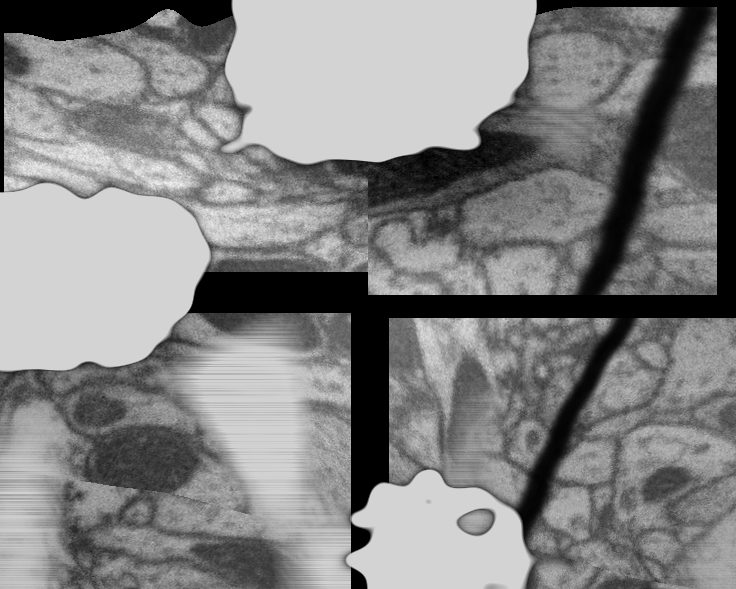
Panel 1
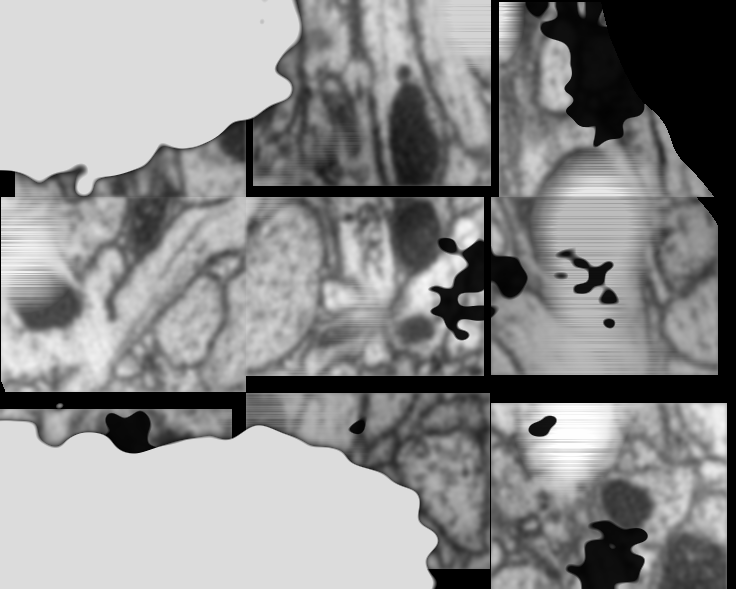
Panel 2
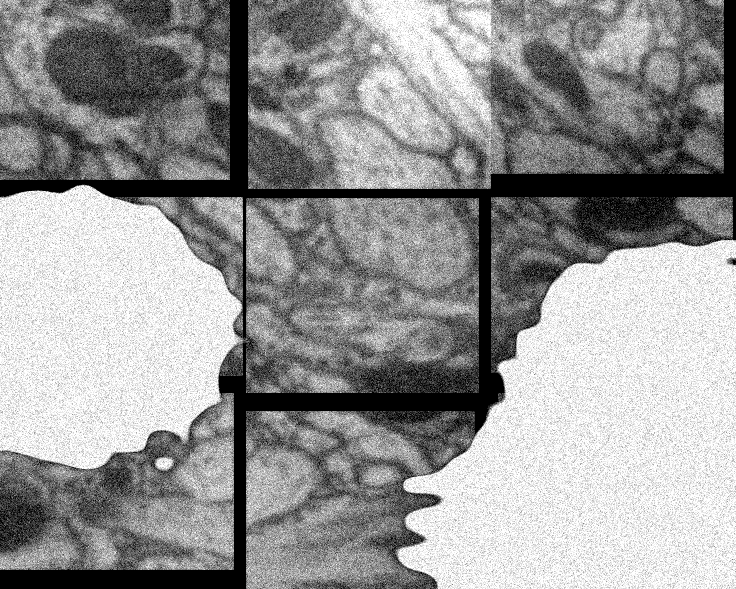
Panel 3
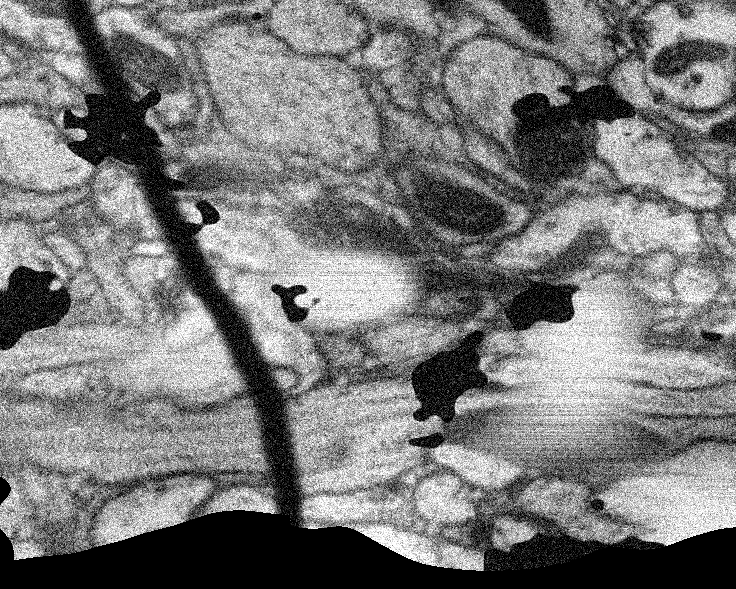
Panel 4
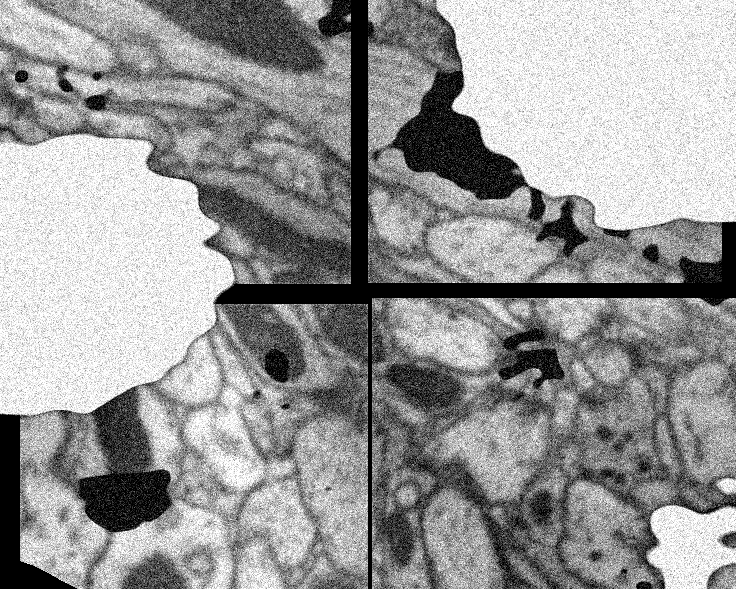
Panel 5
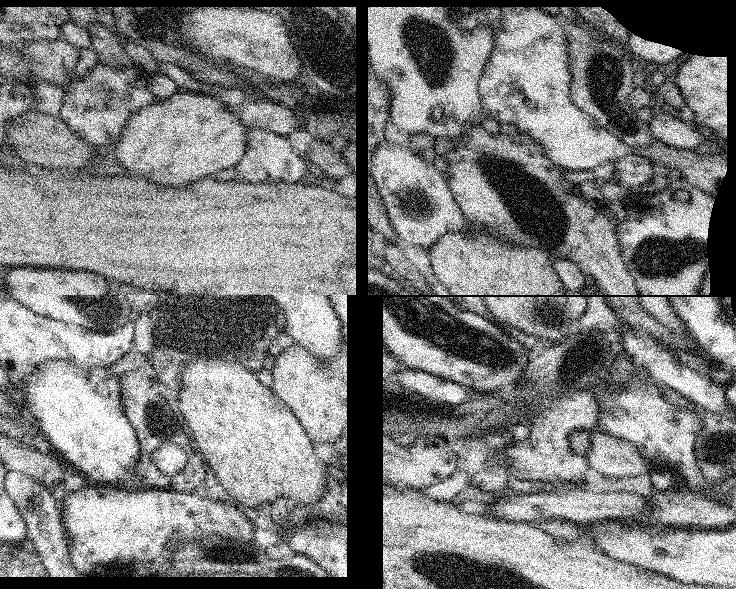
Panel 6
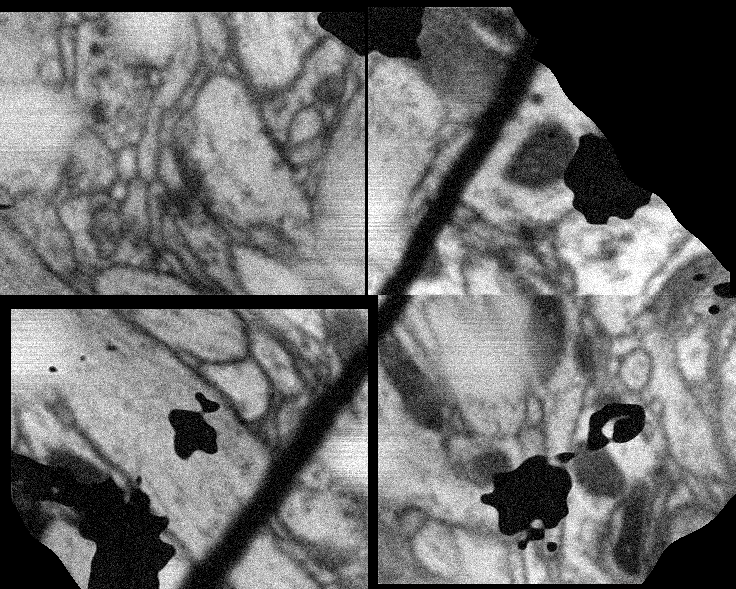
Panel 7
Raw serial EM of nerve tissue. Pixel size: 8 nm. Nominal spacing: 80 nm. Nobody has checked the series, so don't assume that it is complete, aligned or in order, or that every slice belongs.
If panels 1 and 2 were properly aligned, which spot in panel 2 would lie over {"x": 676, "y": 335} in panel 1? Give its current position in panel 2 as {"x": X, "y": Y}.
{"x": 512, "y": 569}

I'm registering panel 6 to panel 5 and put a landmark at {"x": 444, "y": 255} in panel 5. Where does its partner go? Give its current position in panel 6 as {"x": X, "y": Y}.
{"x": 219, "y": 130}

